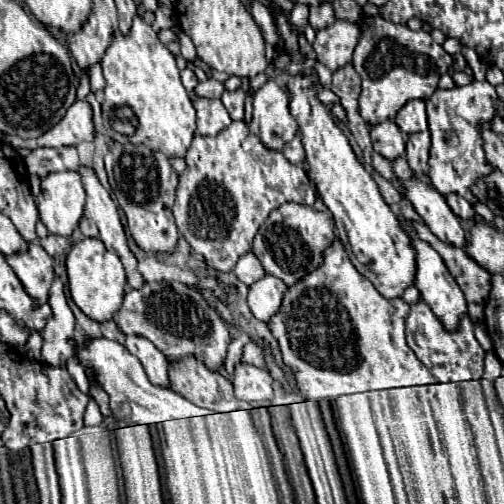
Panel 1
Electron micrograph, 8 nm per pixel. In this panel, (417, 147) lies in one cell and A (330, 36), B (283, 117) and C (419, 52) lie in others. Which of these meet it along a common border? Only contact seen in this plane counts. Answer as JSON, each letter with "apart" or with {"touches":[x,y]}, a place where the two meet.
{"A":"apart","B":"apart","C":"apart"}

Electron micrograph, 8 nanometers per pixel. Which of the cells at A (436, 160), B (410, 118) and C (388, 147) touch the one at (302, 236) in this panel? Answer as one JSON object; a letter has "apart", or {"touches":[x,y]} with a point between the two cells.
{"A":"apart","B":"apart","C":"apart"}

